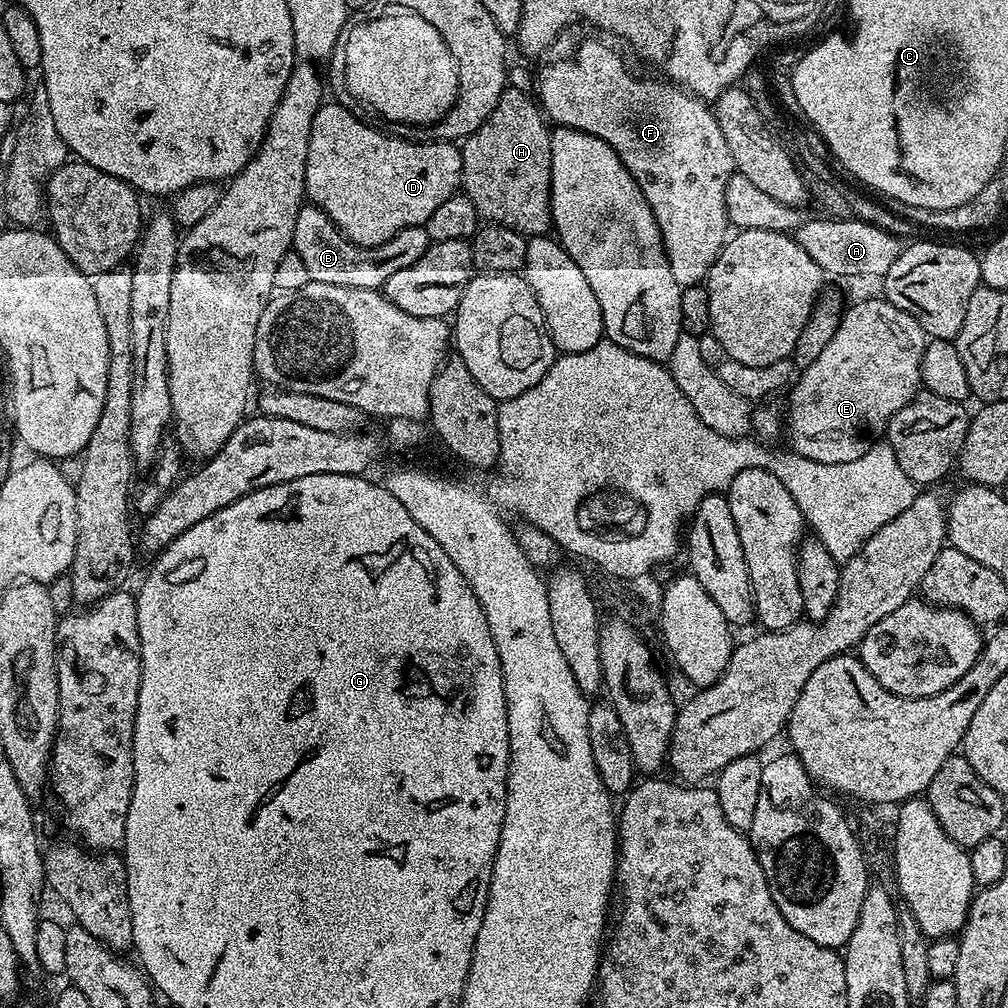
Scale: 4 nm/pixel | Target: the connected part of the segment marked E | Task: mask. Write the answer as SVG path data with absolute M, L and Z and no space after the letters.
M860 300L843 309L837 332L810 366L795 377L788 396L786 434L791 451L814 462L837 464L862 458L887 433L888 424L921 391L920 363L924 357L926 337L922 326L904 310L888 300Z

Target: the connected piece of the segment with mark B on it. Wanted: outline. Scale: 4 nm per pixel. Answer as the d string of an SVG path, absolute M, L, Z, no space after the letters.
M308 202L298 210L298 222L294 222L291 251L302 258L313 284L333 284L347 288L383 289L386 278L397 270L414 266L422 254L426 254L430 241L427 227L407 228L398 233L390 242L377 248L363 248L351 244L330 222L330 218L315 204Z

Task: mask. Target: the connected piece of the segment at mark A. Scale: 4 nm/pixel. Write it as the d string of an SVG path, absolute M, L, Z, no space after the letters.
M824 218L828 220L805 219L794 233L794 239L818 262L818 266L829 277L832 276L876 276L883 278L894 266L894 258L898 258L902 247L901 237L890 234L855 218L841 220L839 218Z

